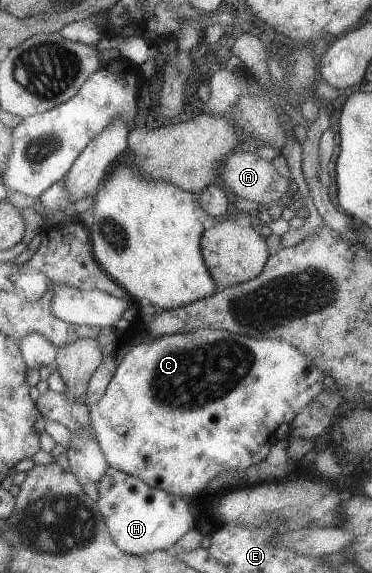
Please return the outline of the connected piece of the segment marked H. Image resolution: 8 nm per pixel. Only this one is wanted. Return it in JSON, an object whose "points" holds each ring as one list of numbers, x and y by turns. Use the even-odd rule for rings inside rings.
{"points":[[108,468,97,483,97,488,98,507,107,528,114,543,127,554,142,555,151,551,165,551,196,524,196,516,186,498,150,488,143,480,115,468]]}

